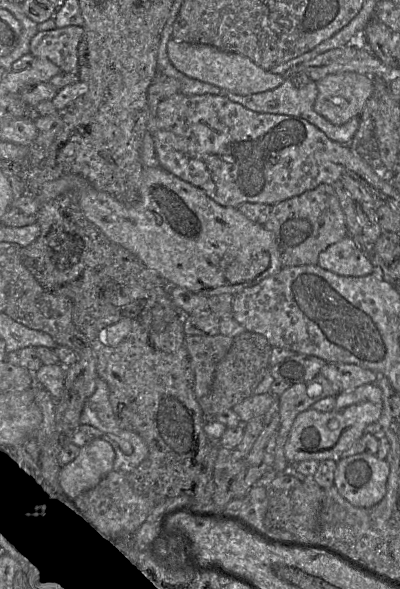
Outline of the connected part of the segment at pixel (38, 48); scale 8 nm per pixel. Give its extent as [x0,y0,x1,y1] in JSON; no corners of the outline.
[30,25,83,74]

